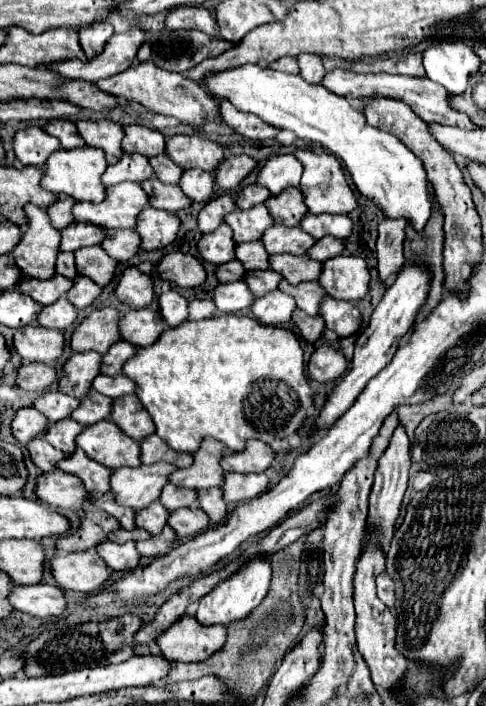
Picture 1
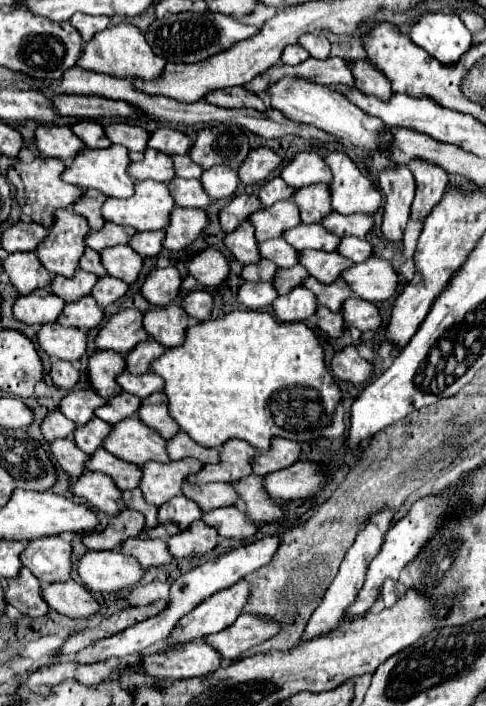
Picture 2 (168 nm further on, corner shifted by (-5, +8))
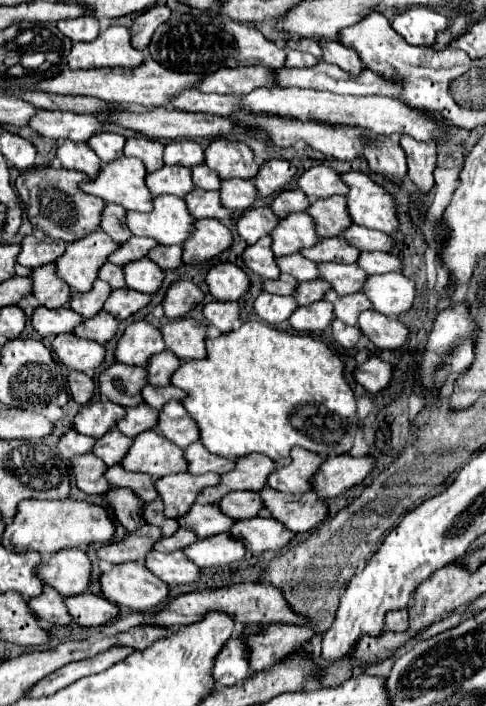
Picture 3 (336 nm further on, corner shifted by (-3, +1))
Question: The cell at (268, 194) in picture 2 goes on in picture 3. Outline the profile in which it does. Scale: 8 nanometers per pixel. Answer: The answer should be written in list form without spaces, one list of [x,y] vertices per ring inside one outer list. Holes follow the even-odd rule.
[[[283,190],[281,194],[277,194],[277,198],[271,204],[271,210],[279,216],[285,218],[293,212],[307,212],[309,208],[309,198],[301,192],[301,190]]]

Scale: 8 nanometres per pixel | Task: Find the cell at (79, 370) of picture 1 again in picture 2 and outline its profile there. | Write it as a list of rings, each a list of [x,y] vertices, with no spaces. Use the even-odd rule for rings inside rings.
[[[97,351],[89,357],[87,371],[89,371],[89,383],[101,395],[103,399],[111,399],[121,391],[117,387],[115,377],[125,369],[125,359],[123,355],[117,355],[117,351]]]

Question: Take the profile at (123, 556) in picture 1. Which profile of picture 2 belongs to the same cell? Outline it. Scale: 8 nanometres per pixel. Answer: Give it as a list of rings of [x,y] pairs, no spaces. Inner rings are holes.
[[[125,539],[121,541],[121,553],[135,557],[143,569],[173,561],[173,555],[169,555],[167,543],[163,539]]]

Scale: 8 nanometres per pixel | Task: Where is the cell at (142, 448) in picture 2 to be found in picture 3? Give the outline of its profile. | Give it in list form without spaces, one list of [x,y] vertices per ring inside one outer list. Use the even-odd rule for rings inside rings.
[[[147,430],[133,440],[127,458],[123,458],[123,468],[131,472],[145,472],[153,478],[163,478],[177,472],[187,472],[189,464],[183,450],[169,442],[161,432]]]

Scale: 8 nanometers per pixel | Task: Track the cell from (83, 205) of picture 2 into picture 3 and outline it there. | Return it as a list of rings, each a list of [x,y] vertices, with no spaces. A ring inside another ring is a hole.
[[[107,204],[107,210],[103,210],[101,230],[111,234],[111,238],[115,238],[115,242],[119,242],[119,244],[127,242],[133,236],[125,224],[125,216],[127,216],[127,210],[123,210],[123,206],[117,206],[117,204],[115,206]]]

